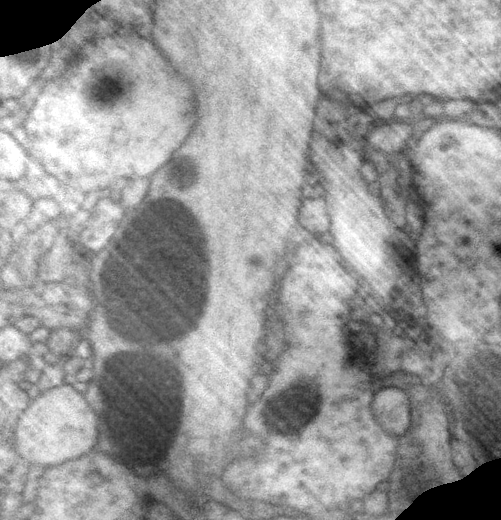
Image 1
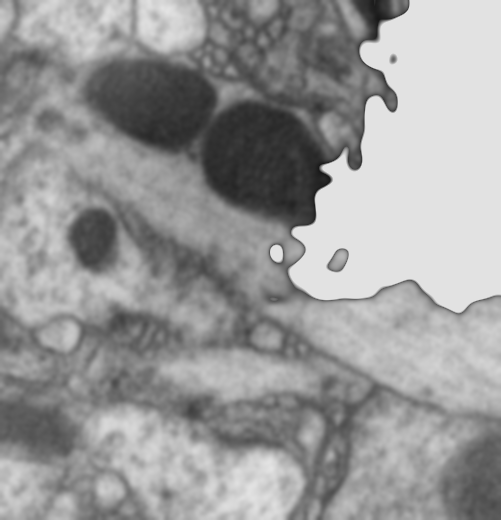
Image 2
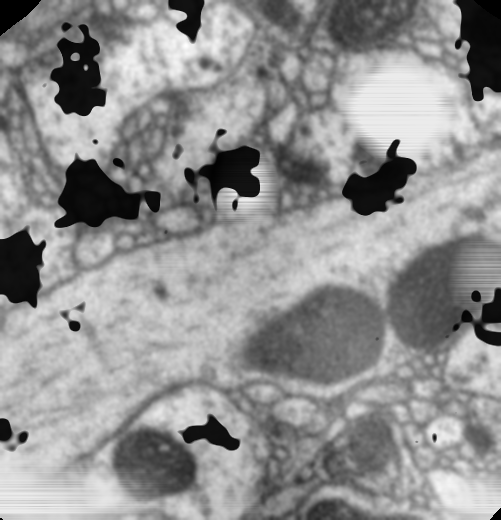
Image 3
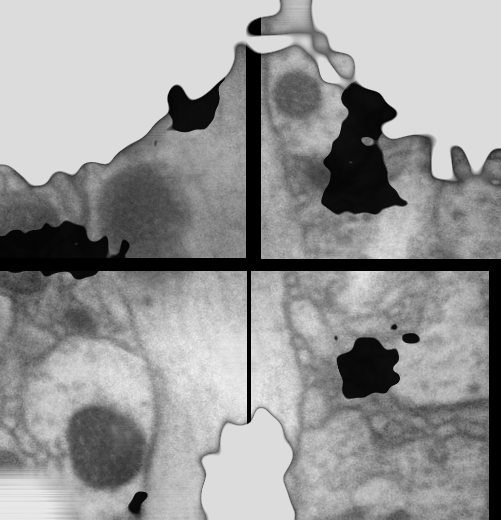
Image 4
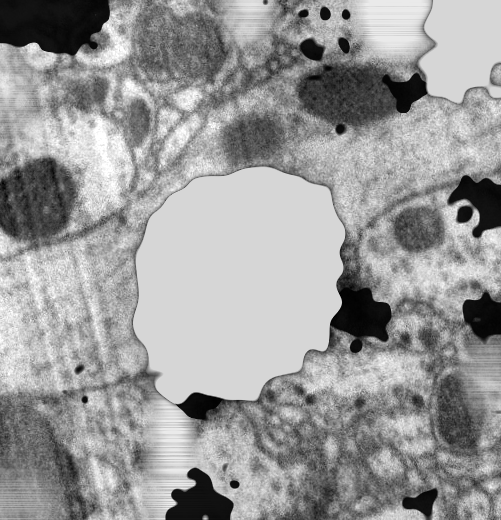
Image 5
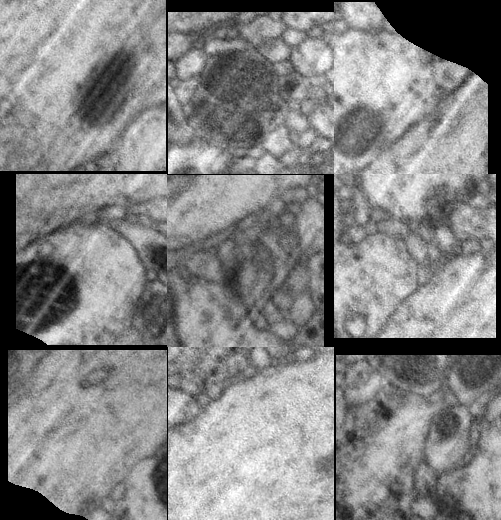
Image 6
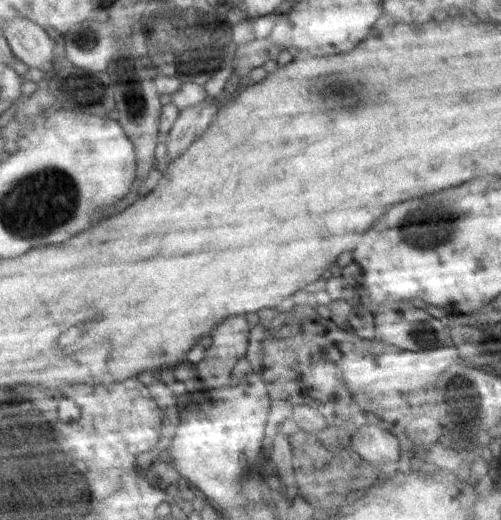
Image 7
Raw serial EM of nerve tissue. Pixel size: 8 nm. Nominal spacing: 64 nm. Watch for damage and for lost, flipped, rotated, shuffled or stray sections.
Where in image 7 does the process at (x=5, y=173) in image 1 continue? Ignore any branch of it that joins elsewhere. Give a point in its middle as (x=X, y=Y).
(x=29, y=42)

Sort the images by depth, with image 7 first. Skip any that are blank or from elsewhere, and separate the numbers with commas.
7, 6, 5, 4, 3, 2, 1

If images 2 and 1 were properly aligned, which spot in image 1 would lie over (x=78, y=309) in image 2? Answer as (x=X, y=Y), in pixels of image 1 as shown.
(x=361, y=401)

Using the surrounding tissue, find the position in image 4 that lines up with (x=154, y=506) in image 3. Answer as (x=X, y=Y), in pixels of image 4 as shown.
(x=66, y=464)

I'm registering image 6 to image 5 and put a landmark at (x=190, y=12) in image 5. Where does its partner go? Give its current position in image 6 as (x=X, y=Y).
(x=263, y=106)

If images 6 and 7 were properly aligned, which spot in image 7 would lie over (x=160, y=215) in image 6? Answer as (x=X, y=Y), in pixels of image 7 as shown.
(x=172, y=139)

